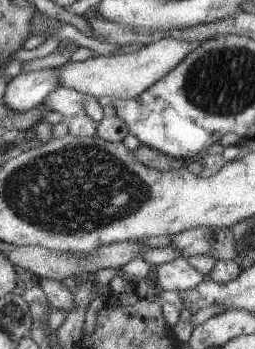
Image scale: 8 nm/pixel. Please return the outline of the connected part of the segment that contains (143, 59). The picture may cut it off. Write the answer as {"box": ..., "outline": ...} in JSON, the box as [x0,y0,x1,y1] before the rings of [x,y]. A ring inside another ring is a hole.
{"box":[57,38,192,100],"outline":[[[163,38],[155,43],[142,46],[136,52],[124,54],[112,54],[107,57],[93,56],[82,62],[70,62],[62,64],[57,69],[59,85],[92,96],[95,99],[118,97],[126,100],[140,94],[145,88],[161,79],[168,71],[171,71],[190,51],[192,47],[185,42]]]}

